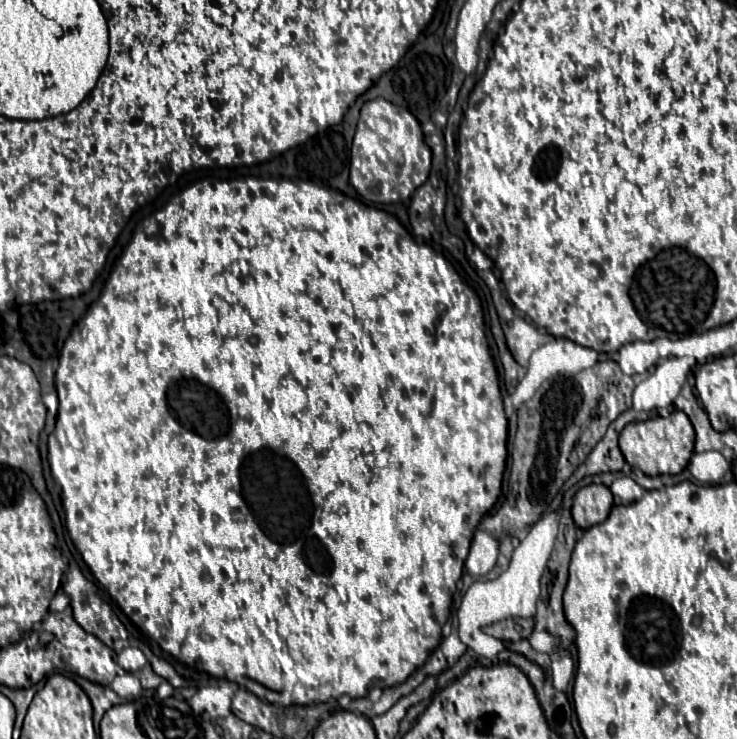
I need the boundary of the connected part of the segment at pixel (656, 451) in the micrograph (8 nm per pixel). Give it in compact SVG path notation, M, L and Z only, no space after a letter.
M676 412L676 420L654 418L646 422L632 422L620 434L620 450L632 468L642 470L648 476L680 474L694 452L694 428L684 412Z

